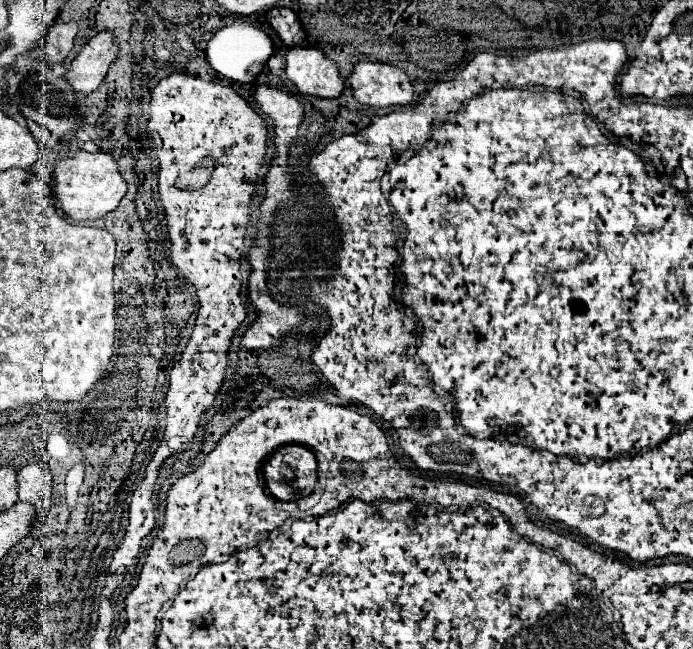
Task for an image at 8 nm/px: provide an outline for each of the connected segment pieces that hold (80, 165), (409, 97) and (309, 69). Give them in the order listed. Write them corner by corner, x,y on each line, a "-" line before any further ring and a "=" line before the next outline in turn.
79,151
75,157
61,159
55,165
55,187
53,197
61,209
75,221
99,219
119,207
119,201
127,193
127,183
119,173
115,159
109,153
87,153
=
361,61
355,65
353,75
347,81
353,89
353,97
363,105
405,107
415,101
413,81
395,65
=
291,47
287,51
287,77
303,95
337,99
345,89
339,67
315,47

